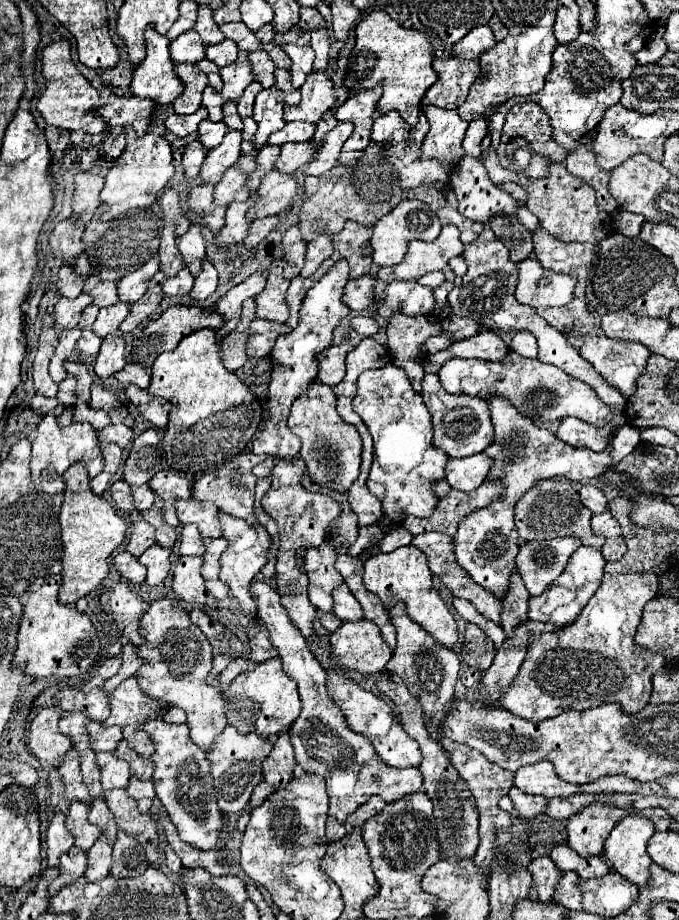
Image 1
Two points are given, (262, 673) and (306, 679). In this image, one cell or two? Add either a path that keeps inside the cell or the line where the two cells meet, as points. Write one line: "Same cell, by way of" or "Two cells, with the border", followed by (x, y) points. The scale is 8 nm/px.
Two cells, with the border (279, 657), (283, 661), (283, 670), (287, 673), (287, 676), (297, 683), (298, 693), (302, 702), (299, 717), (287, 730)

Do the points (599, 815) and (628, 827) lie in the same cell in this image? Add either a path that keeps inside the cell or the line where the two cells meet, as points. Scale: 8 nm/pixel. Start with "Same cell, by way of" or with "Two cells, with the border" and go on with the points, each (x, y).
Two cells, with the border (603, 856), (604, 845), (610, 836), (611, 830), (623, 818), (638, 813)

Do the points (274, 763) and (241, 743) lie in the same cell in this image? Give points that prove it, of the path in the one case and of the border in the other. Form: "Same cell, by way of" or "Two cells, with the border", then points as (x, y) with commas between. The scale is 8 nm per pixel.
Two cells, with the border (249, 803), (253, 790), (255, 790), (257, 784), (263, 781), (263, 762), (273, 749), (273, 740)

